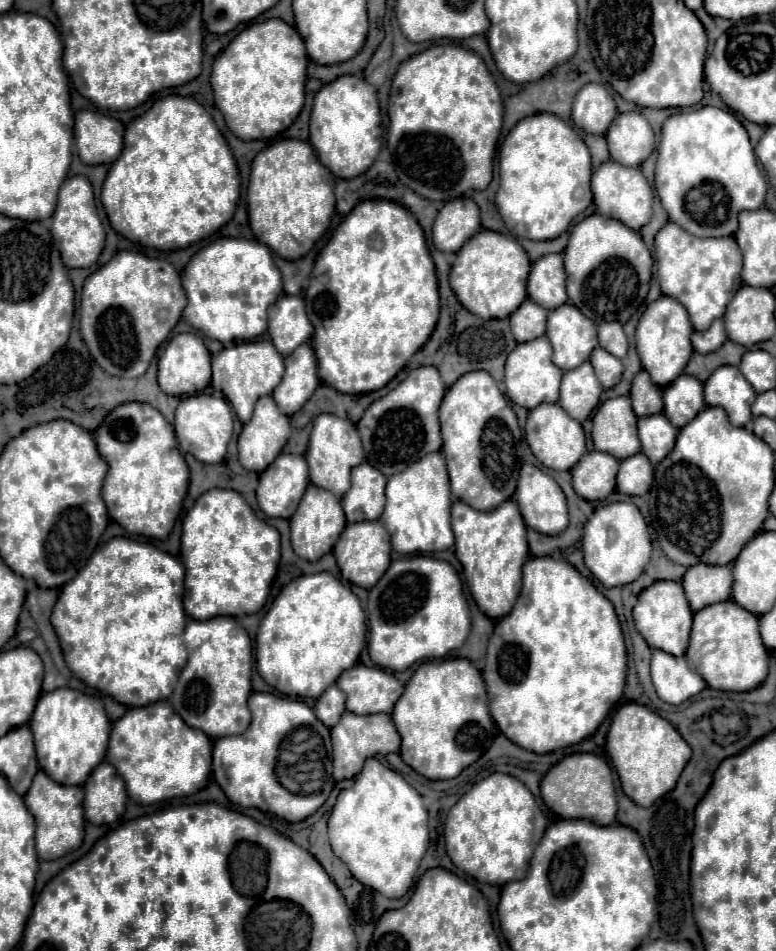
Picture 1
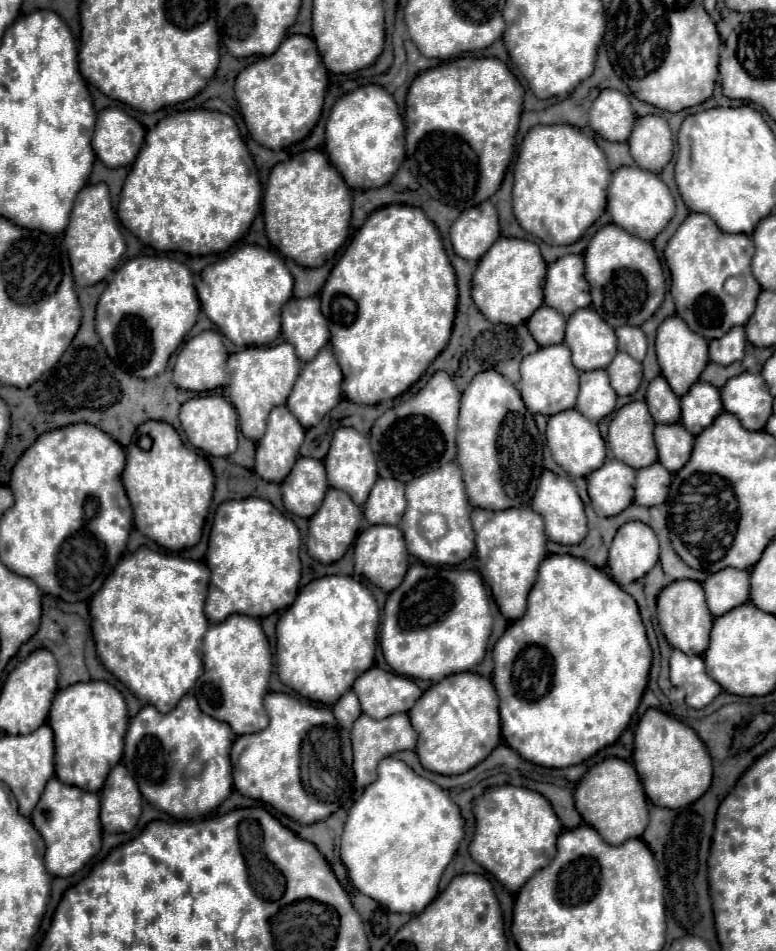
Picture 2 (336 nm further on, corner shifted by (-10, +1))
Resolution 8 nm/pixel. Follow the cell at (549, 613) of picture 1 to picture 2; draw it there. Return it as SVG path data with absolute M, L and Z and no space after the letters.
M549 554L539 566L525 616L515 620L497 640L493 662L505 742L533 764L567 768L587 760L621 736L645 692L651 646L635 600L619 584L581 558Z

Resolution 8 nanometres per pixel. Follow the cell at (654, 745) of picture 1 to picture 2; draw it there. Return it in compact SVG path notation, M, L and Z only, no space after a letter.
M649 708L637 724L633 764L641 778L647 798L655 806L681 808L705 794L711 786L711 756L693 728L667 716L657 708Z

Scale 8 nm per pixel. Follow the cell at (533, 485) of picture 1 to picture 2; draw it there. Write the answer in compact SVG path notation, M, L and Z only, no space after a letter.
M545 470L539 478L539 488L535 490L535 496L531 500L531 508L543 516L545 520L545 534L549 540L557 544L579 544L587 534L587 518L583 510L583 502L577 494L575 484L565 478L557 476L551 470Z

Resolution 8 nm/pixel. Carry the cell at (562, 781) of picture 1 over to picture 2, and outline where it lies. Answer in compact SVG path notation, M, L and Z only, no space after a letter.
M605 758L591 766L579 780L575 790L575 808L581 818L593 826L607 844L623 844L629 838L641 838L647 826L647 802L639 776L631 762L621 758Z

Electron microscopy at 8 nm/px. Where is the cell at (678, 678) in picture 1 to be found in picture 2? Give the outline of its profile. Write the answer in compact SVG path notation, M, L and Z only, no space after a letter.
M679 650L671 652L669 680L673 686L685 690L685 702L691 708L705 708L721 692L721 686L707 676L701 656L687 656Z

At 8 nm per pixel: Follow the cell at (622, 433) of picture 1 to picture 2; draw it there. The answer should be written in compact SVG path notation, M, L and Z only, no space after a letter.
M633 400L617 410L611 420L607 446L617 460L623 460L635 470L645 468L657 460L653 428L655 422L647 410L647 404Z

